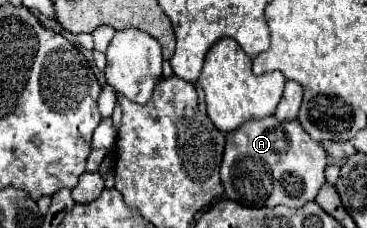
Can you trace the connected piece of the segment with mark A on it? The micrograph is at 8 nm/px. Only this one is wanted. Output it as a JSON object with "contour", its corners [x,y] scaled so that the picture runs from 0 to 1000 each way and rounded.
{"contour":[[[747,509],[725,526],[687,526],[616,588],[616,649],[605,693],[605,807],[616,868],[659,904],[790,904],[812,912],[856,877],[877,825],[883,737],[894,711],[888,658],[856,623],[812,526],[757,535]]]}

